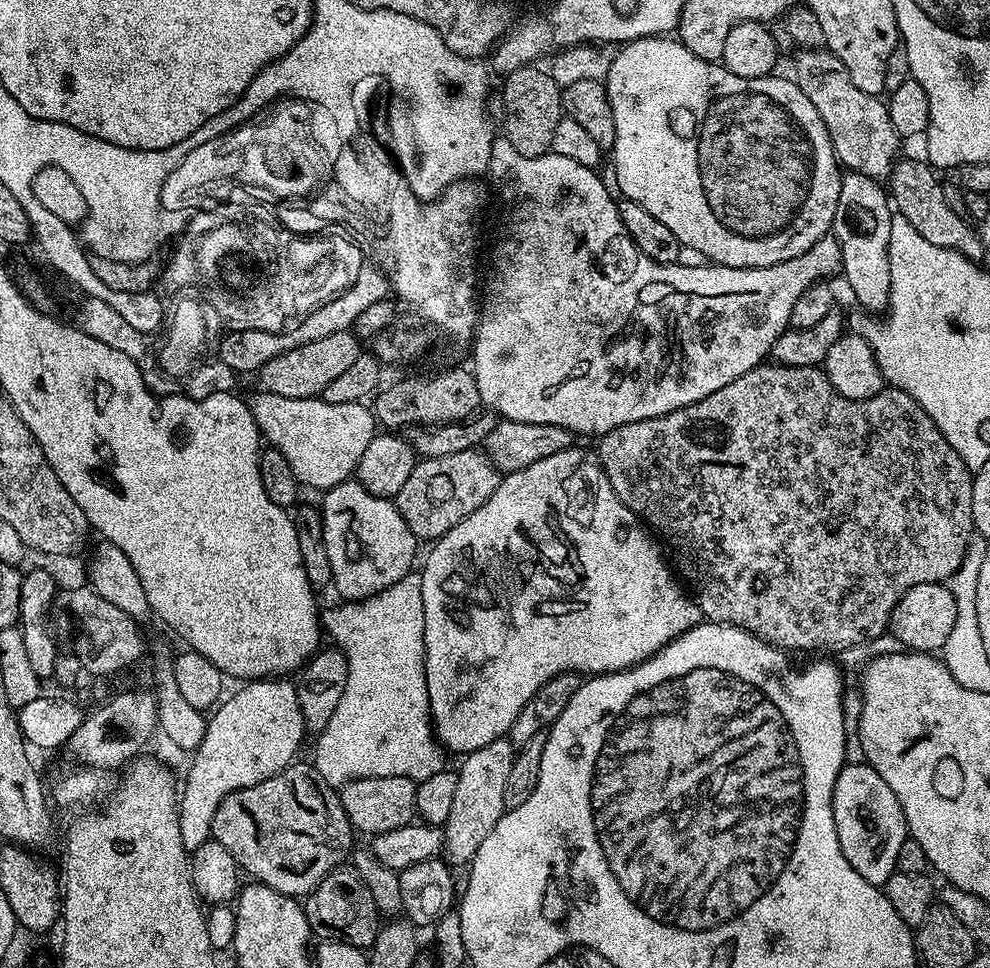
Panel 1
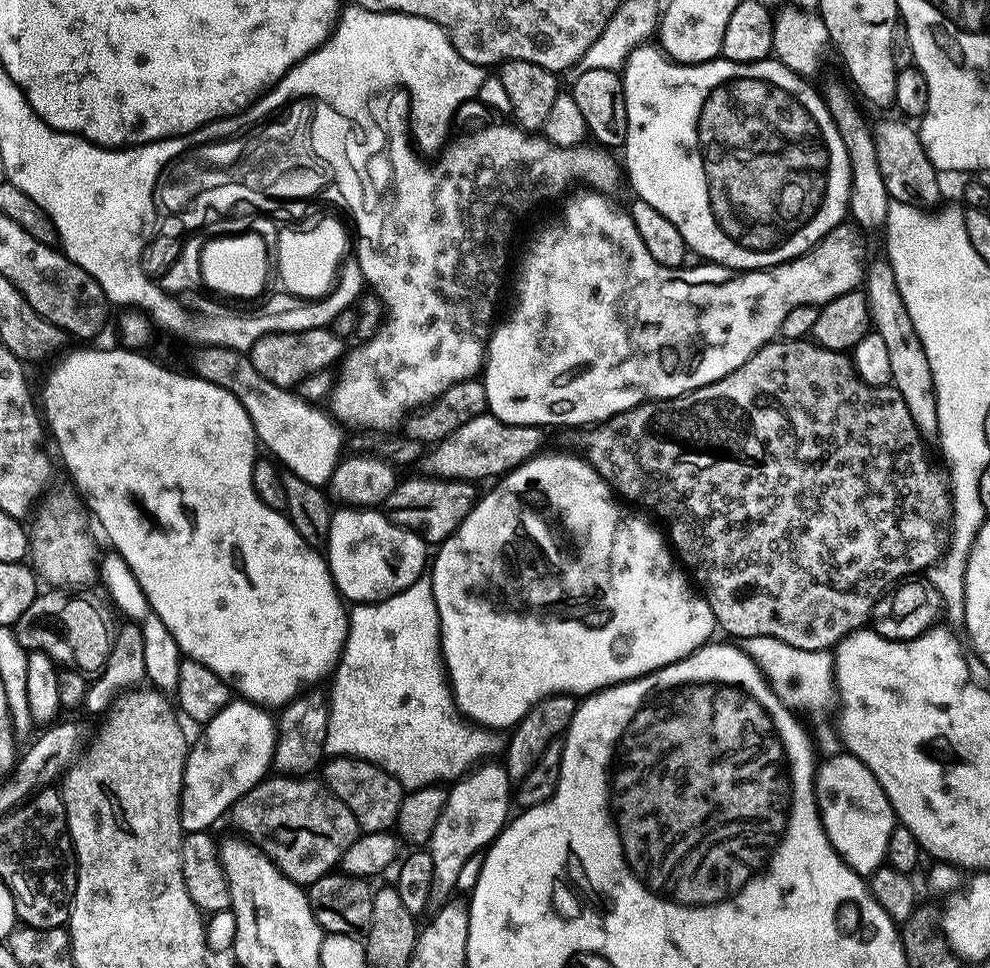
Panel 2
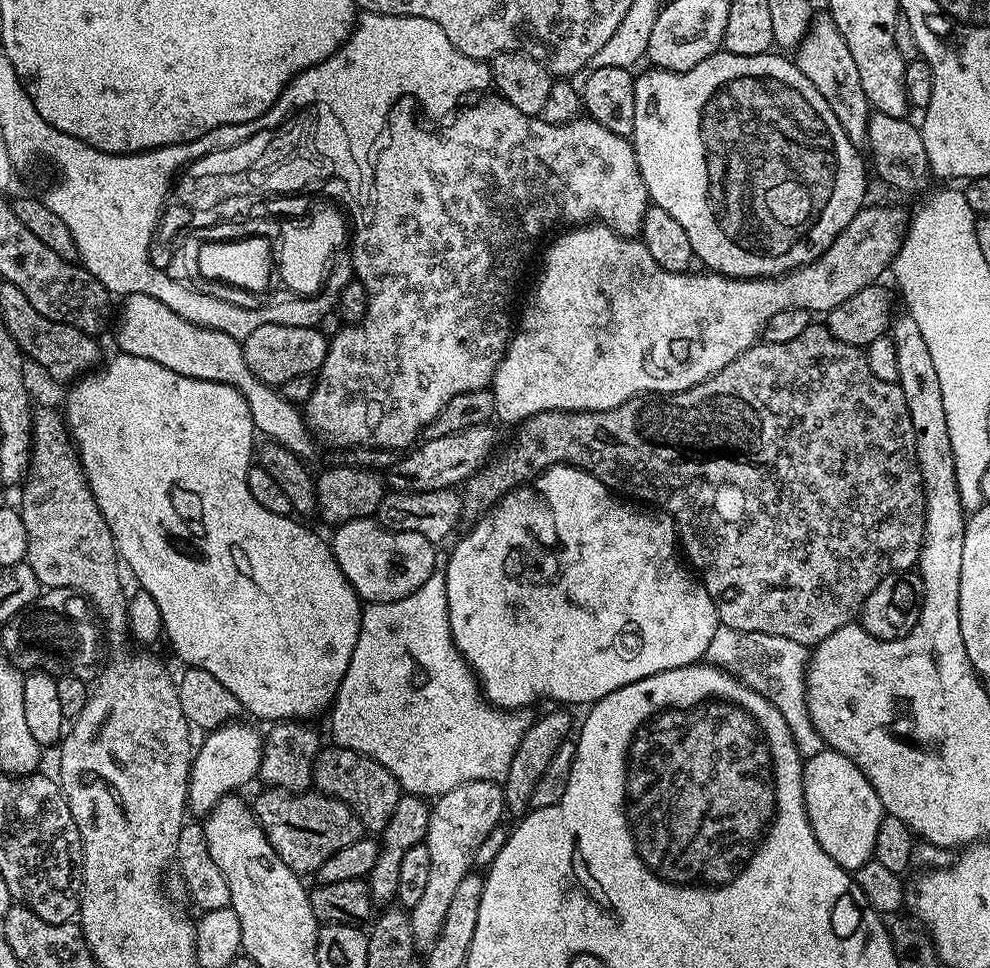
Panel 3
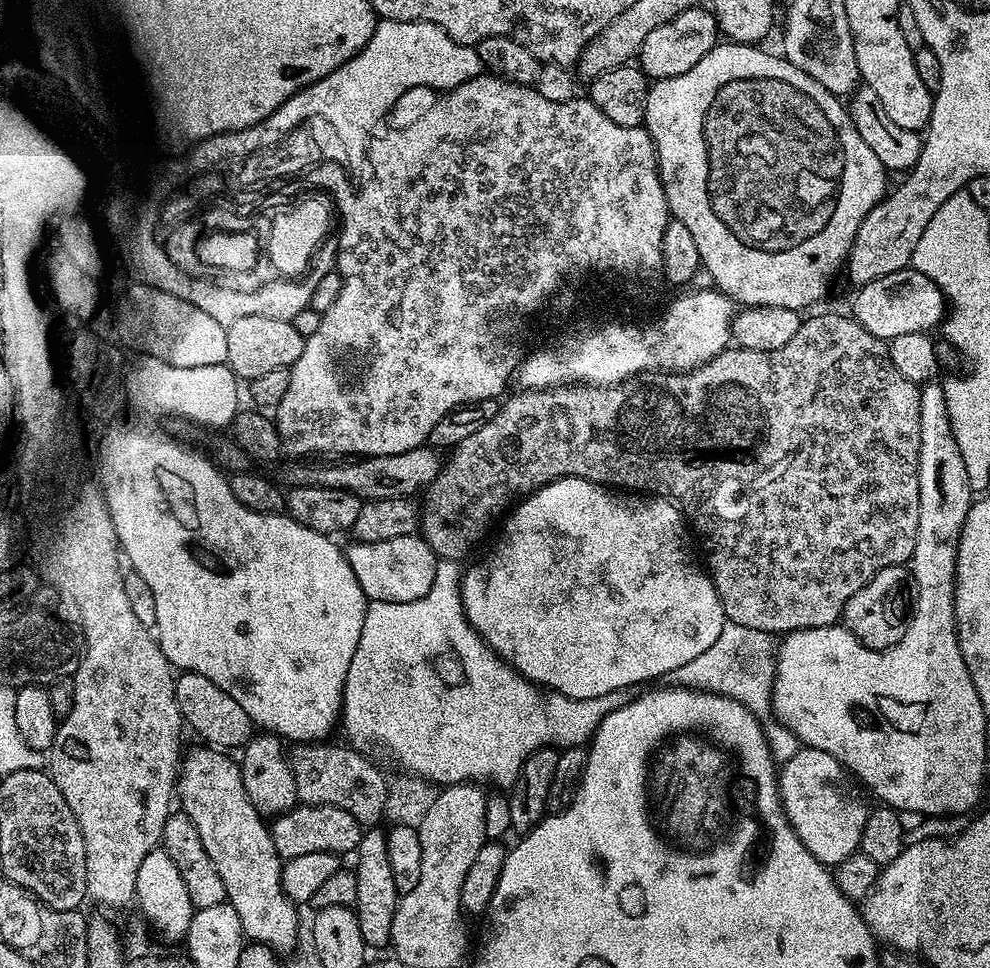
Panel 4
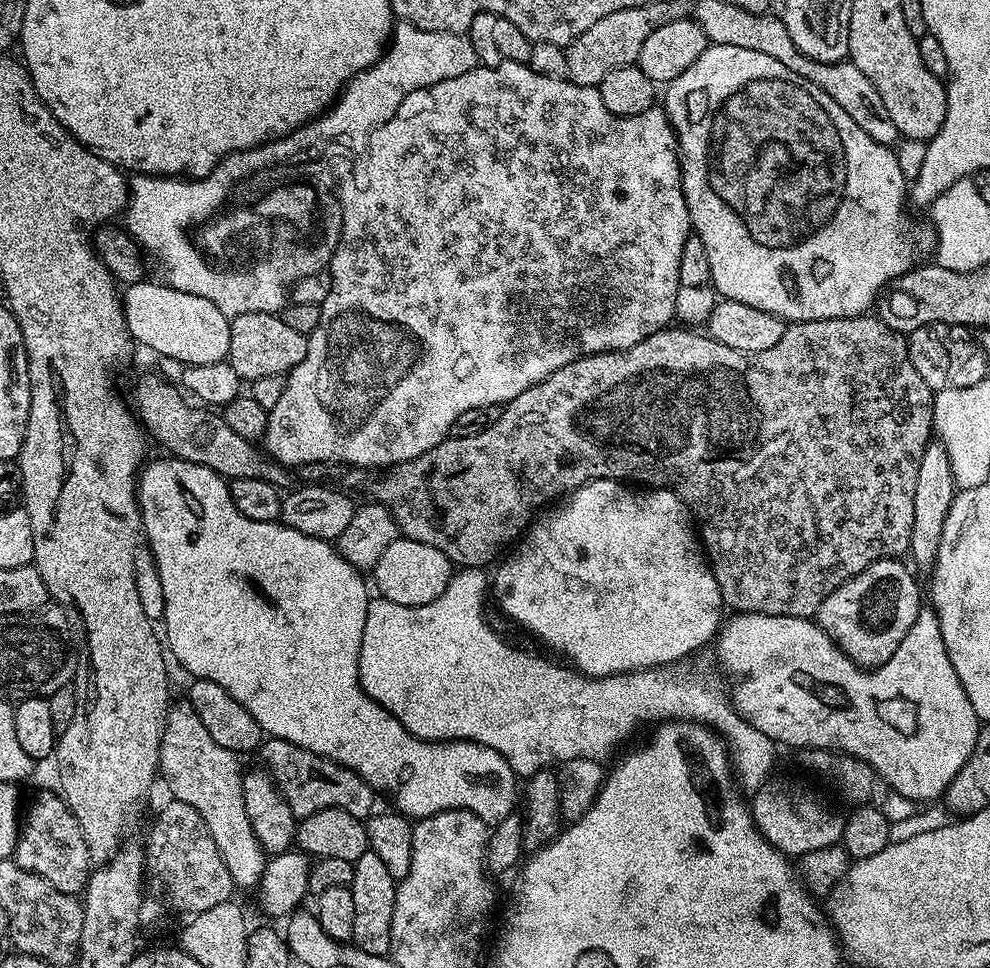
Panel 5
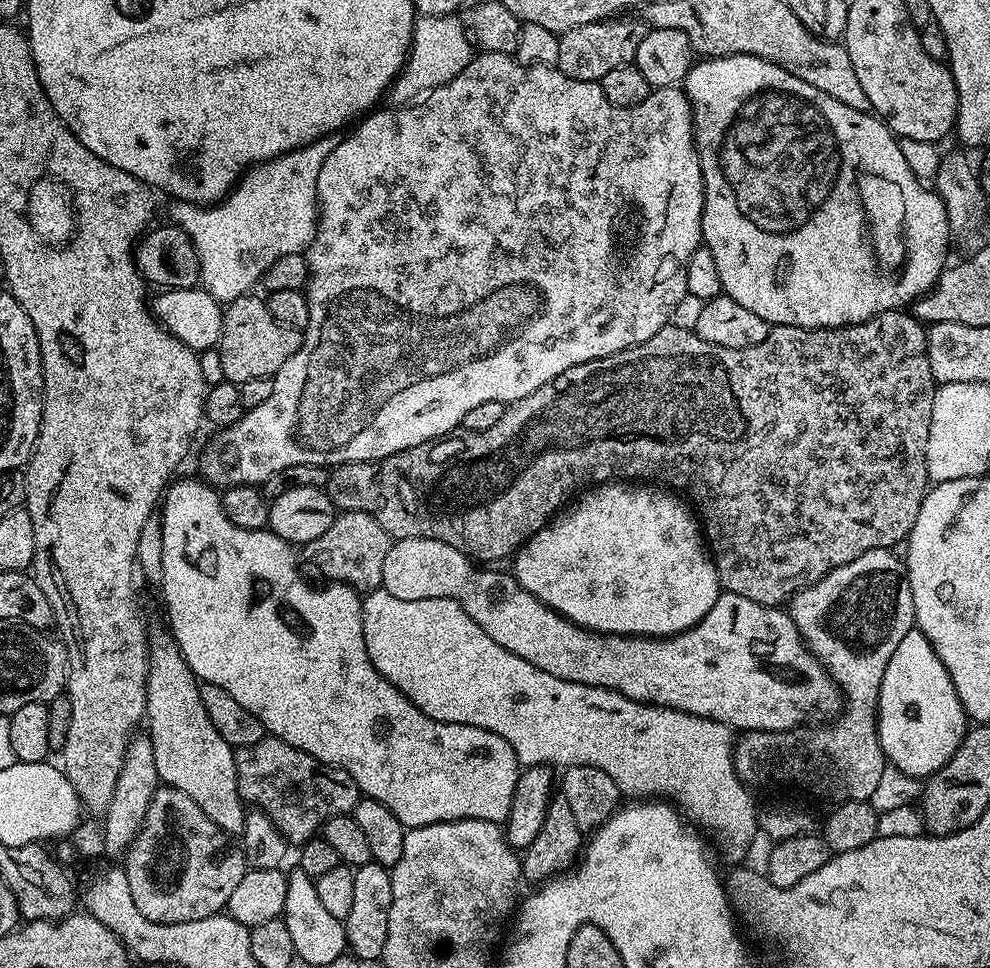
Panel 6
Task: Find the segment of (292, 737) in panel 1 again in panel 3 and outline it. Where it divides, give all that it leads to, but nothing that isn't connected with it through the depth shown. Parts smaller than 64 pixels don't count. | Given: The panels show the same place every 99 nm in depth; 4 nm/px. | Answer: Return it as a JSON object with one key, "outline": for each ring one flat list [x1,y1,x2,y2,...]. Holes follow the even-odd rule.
{"outline":[[241,722,224,724,213,729,193,755,191,774,188,777,187,807,200,816,206,816,221,797,239,791,240,787,257,777,261,764,263,737,252,727]]}

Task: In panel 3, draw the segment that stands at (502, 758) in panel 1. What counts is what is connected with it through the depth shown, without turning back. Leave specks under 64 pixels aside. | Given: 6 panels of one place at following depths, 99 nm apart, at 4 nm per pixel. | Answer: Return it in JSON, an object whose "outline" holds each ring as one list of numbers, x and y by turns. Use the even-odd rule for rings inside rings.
{"outline":[[490,780,466,782,462,786,454,786,454,790,450,790,446,794,435,797,431,810,426,837,426,843,430,850,430,878,426,882,426,891,423,892,422,898,418,898,418,906,410,909,413,942,415,947,420,950,431,948,432,943,438,938,438,934,442,930,442,922,446,922,446,910,450,907,454,889,457,888,458,882,462,882,462,878,466,878,468,872,473,871,472,859,475,856,477,859,490,830,494,830,501,823,500,815,503,817,506,812,504,790,499,783]]}

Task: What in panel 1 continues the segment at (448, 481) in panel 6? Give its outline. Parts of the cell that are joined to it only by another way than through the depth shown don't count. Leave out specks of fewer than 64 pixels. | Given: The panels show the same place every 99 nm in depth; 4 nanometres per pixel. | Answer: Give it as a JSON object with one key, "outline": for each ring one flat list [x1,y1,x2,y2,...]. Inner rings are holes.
{"outline":[[762,362,758,367,746,370,746,374,734,378,734,382,722,386,722,390,714,390,714,394,706,394,706,398,690,406,618,426,599,437,598,444,600,465,614,494,618,494,620,501,641,517,649,529,657,528,660,531,659,539,668,543,667,551,670,556,672,551,675,571,690,589,700,608,701,617,714,624,732,624,735,628,744,628,759,640,781,650,841,650,868,644,888,632,890,614,906,590,919,584,947,582,954,570,962,566,962,558,968,553,968,545,974,539,973,469,968,468,954,446,946,442,930,414,926,414,926,410,922,410,922,406,918,406,910,394,891,386,885,386,868,400,842,398,842,394,830,386,819,367]]}

